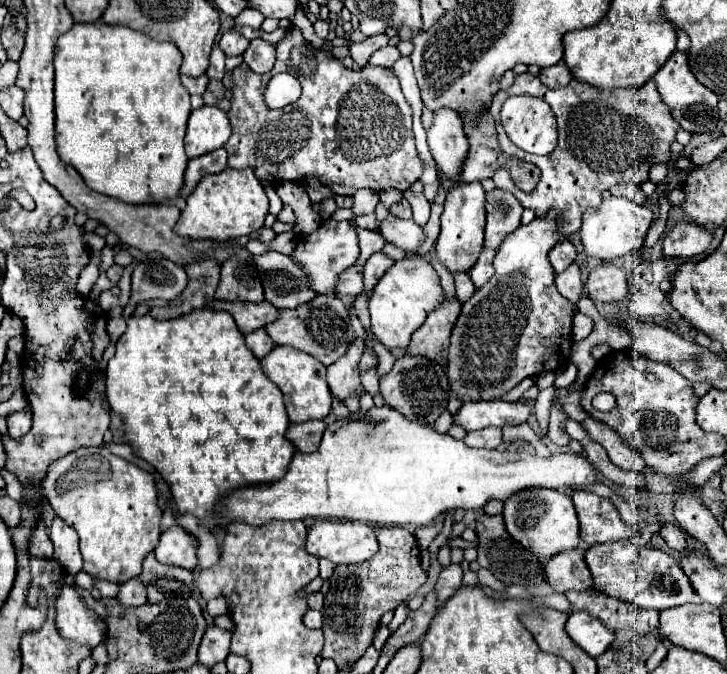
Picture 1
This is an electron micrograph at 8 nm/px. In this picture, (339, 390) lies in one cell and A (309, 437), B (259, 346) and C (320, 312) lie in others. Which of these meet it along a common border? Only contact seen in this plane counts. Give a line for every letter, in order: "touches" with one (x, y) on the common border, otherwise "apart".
A: apart
B: apart
C: touches (344, 354)

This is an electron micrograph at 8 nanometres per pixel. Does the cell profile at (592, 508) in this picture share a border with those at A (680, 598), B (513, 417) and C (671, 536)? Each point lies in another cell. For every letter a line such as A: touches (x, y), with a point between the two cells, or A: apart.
A: touches (605, 542)
B: apart
C: apart

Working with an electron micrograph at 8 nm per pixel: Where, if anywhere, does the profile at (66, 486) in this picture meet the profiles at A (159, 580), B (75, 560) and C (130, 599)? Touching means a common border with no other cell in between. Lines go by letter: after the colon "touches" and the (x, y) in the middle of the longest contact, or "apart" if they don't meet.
A: touches (143, 561)
B: touches (78, 537)
C: touches (129, 580)

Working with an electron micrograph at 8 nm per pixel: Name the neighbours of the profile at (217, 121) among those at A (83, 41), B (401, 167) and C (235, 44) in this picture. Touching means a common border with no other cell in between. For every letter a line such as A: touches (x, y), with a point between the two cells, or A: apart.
A: touches (185, 135)
B: touches (230, 127)
C: apart

